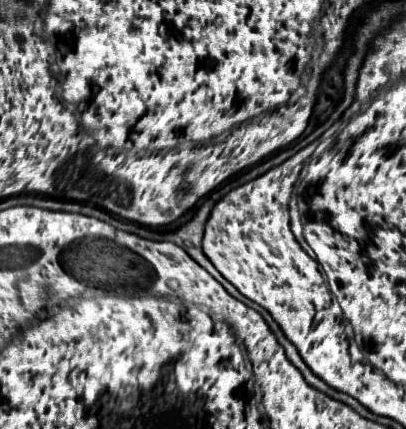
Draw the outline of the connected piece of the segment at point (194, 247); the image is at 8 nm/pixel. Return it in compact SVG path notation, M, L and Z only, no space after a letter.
M221 191L211 193L211 195L199 205L195 217L193 217L187 225L183 225L181 229L177 229L177 231L173 231L173 233L165 233L165 239L167 239L167 241L173 241L175 245L183 247L183 249L185 249L195 261L199 261L199 265L205 267L217 281L221 281L221 279L215 275L217 269L215 269L215 265L211 265L211 261L209 261L207 255L203 253L201 243L203 243L203 229L205 229L207 217L211 215L211 209L213 209L213 205L215 205L215 201L217 201L219 197L221 197Z

